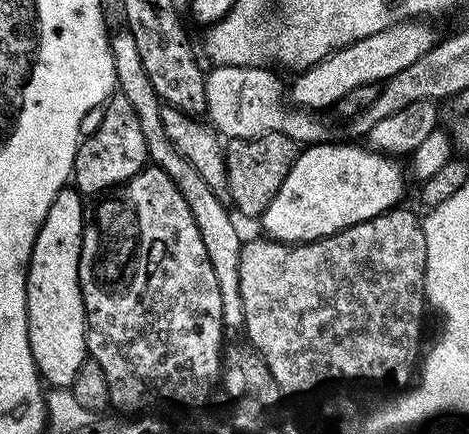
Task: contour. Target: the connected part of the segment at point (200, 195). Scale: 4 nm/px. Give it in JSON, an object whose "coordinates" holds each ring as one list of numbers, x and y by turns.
{"coordinates":[[120,31,116,37,114,34,110,38,110,42,115,84,118,92,125,99,129,99,129,103,133,103,133,111,137,111,137,119,145,135,145,147,150,164,165,171,173,179,183,198,189,203,189,209,197,223,197,231,201,231,201,243,205,243,209,263,213,263,213,275,217,275,217,287,221,287,221,315,224,326,228,330,242,330,245,323,245,303,241,301,241,251,244,238,239,237,239,229,235,226,236,218,225,204,224,198,217,196,213,187,209,187,209,183,201,179,201,171,197,171,197,167,193,167,193,163,189,163,189,159,185,159,181,151,177,151,169,135,165,135,165,125,161,123,161,111,164,106,157,91,153,91,153,83,149,83,149,75,145,75,141,67,141,55,137,55,137,43,133,43,130,33]]}

